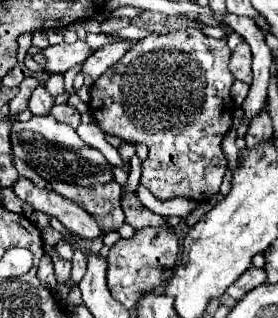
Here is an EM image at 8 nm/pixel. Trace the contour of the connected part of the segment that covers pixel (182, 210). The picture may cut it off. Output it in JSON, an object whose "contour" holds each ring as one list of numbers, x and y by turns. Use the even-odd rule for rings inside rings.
{"contour":[[143,184,137,186,137,198,141,200,143,206,147,206,151,212,155,214,163,214,163,216,181,216,187,218,191,212,195,212,197,204,193,204,187,198,173,198,173,200,159,200,155,198,151,192,147,192,147,188]]}

